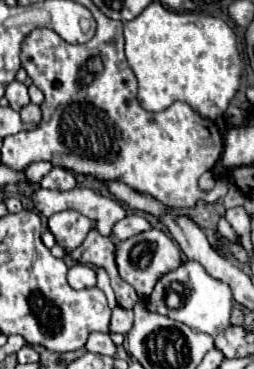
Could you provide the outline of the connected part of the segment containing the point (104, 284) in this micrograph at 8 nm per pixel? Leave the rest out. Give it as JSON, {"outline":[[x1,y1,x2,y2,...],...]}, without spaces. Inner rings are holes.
{"outline":[[98,268,96,272,98,272,98,288,106,294,110,308,116,308,118,302,116,302,116,298,114,298,114,290,112,290,112,286,110,286,110,278,108,278,106,270,104,270,104,268]]}

